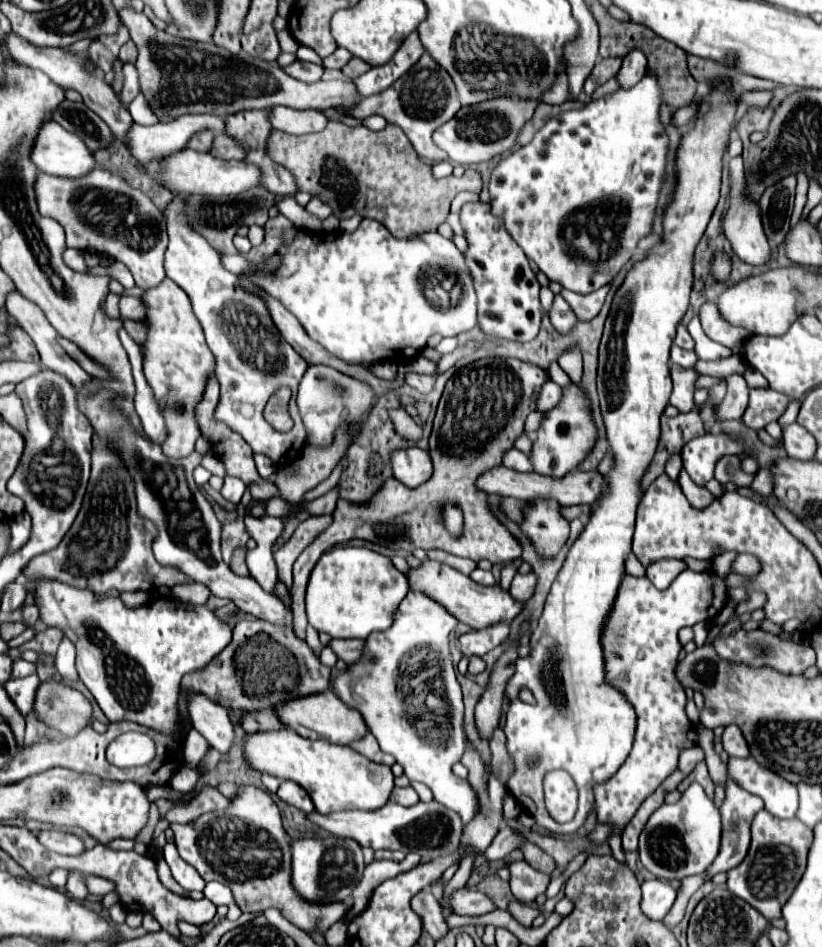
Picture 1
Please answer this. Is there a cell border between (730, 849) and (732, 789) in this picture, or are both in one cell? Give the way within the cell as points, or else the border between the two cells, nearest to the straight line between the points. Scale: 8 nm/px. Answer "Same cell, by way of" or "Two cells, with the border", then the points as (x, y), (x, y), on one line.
Same cell, by way of (727, 831)

